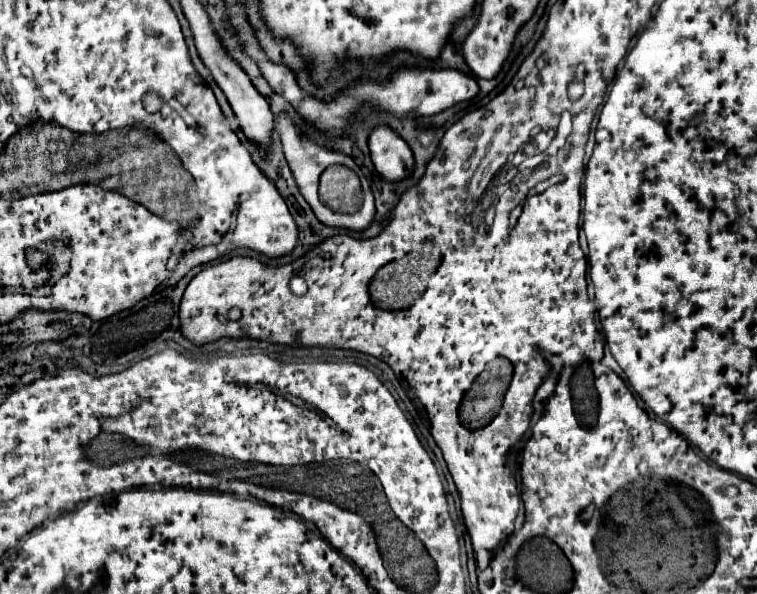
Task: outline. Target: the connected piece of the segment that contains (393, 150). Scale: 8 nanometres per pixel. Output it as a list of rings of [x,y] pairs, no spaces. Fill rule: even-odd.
[[[378,124],[372,128],[368,136],[368,148],[376,170],[386,180],[406,178],[414,168],[412,150],[390,126]]]

